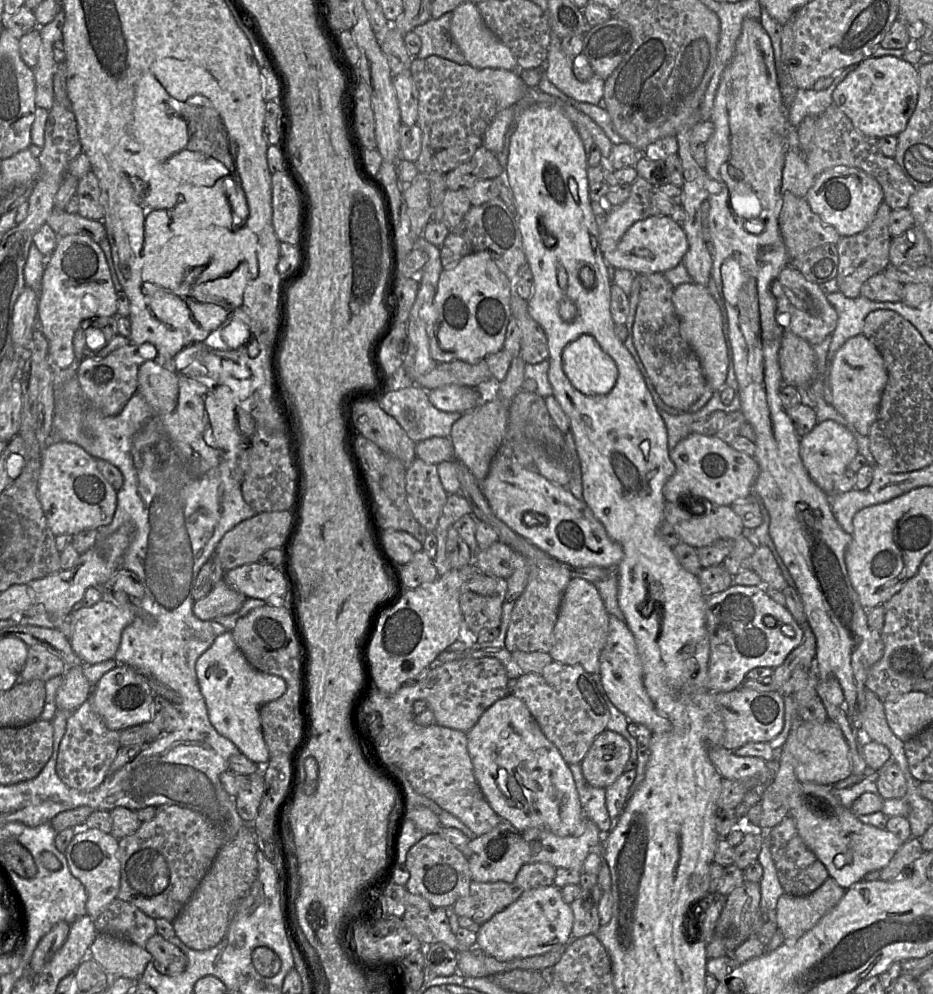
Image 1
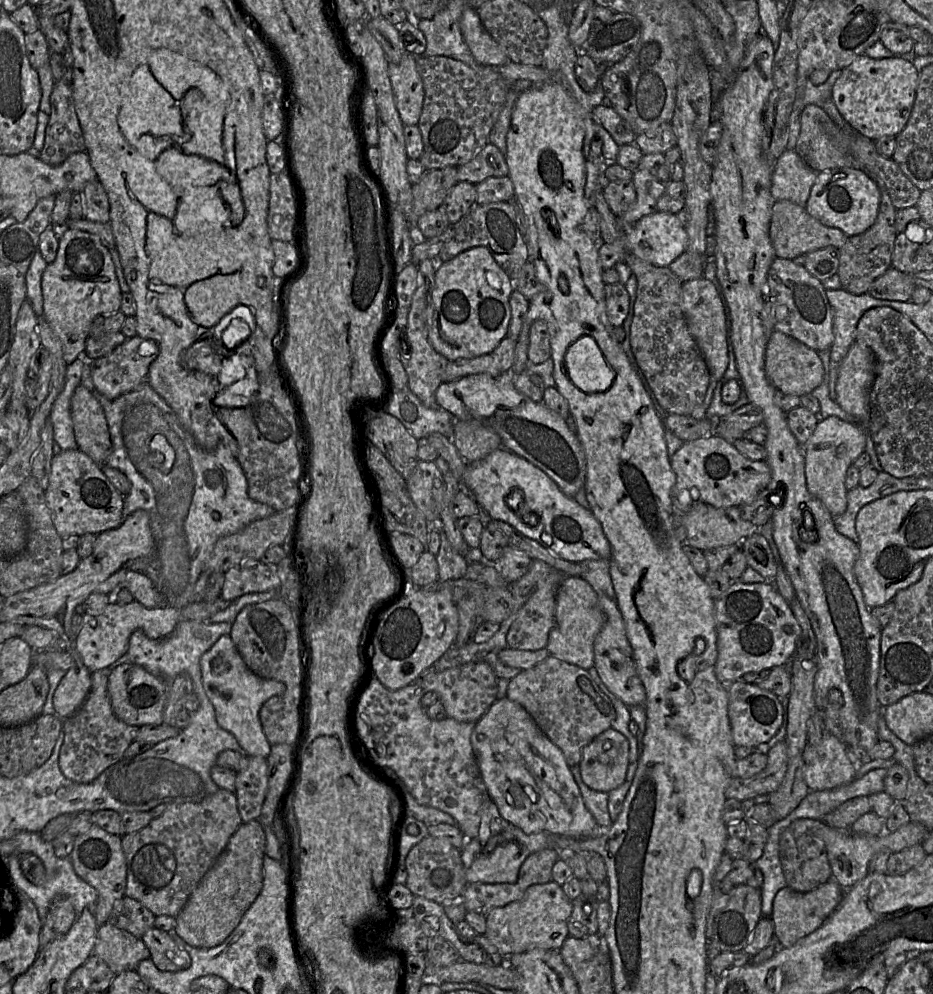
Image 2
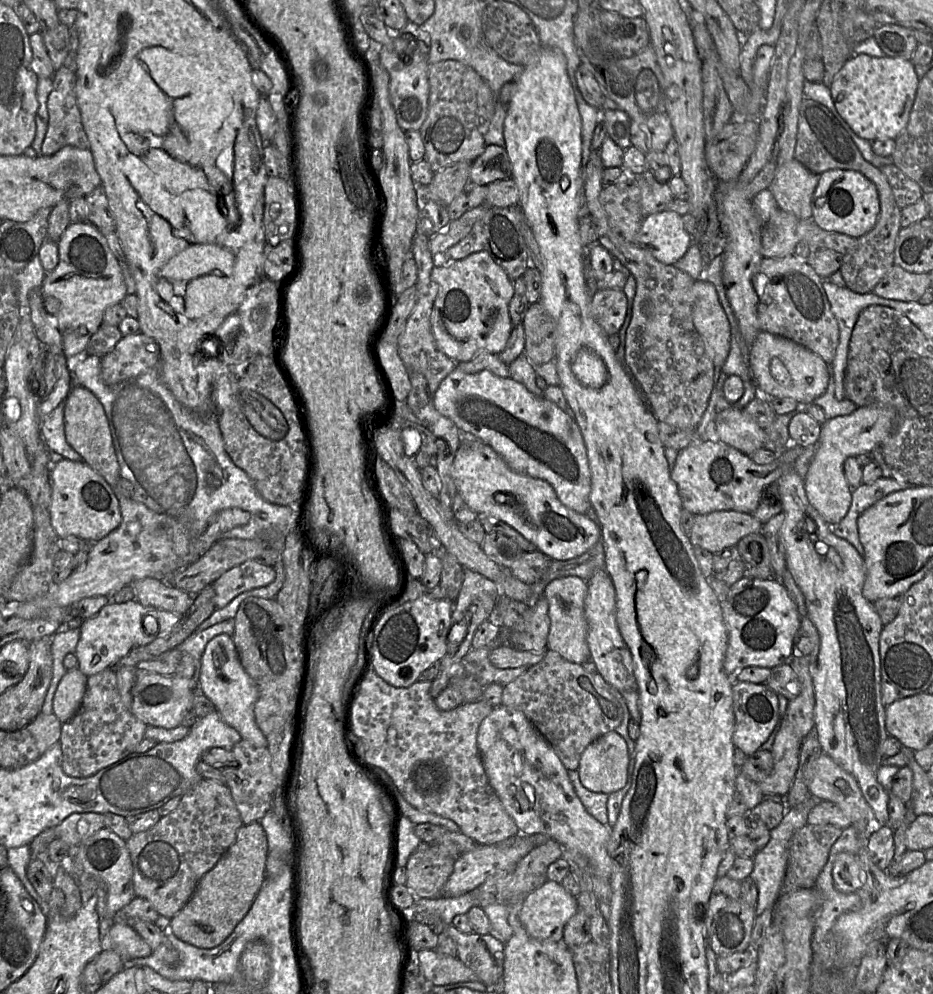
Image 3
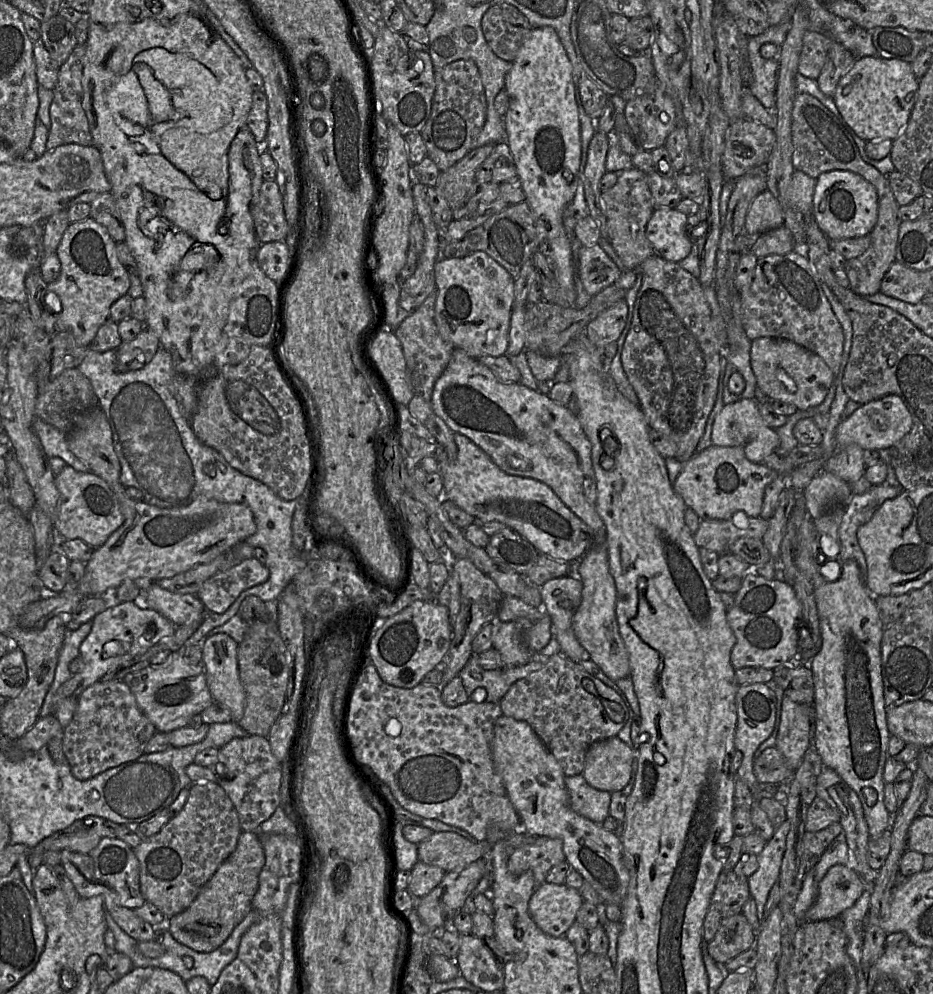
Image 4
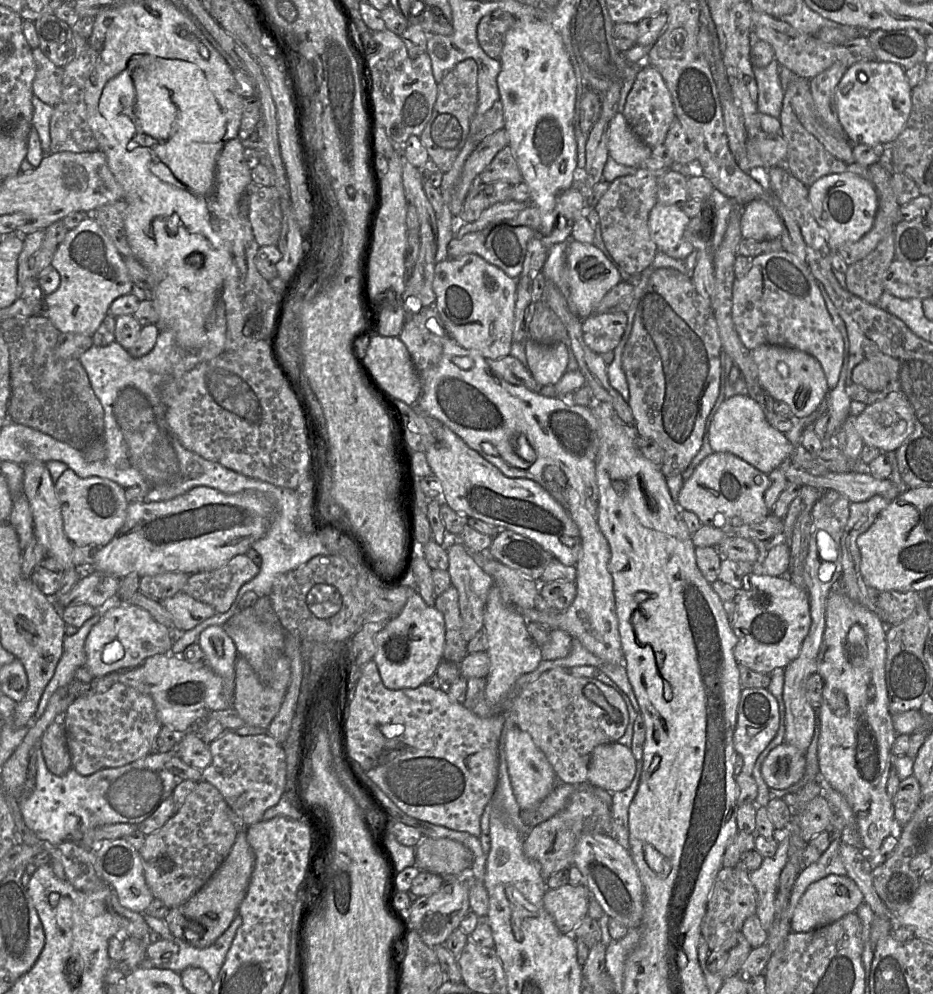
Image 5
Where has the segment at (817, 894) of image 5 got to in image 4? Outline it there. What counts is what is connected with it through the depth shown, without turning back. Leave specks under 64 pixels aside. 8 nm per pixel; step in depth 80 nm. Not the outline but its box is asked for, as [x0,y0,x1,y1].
[805,864,866,922]

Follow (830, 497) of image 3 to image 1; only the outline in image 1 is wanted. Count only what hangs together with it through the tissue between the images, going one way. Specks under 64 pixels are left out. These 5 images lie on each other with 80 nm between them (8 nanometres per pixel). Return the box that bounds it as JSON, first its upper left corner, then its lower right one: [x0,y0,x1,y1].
[800,420,858,496]

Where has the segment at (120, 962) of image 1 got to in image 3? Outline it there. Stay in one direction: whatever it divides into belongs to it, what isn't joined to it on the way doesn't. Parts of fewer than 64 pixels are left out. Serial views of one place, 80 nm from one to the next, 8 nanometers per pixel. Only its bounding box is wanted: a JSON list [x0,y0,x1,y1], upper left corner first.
[102,923,153,962]

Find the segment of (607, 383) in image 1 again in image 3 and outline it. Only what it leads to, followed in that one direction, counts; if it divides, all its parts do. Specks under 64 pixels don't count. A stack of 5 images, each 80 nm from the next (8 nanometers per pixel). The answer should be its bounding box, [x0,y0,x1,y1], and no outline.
[572,348,608,388]

